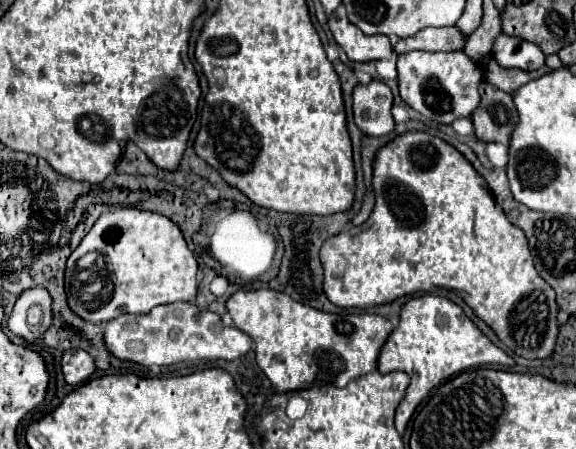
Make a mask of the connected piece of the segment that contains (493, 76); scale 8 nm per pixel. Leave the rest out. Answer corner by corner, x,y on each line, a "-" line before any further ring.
491,59
489,65
487,65
487,71
485,71
485,79
487,79
489,83
493,83
495,87
501,87
501,89
507,91
507,93
515,93
517,87
523,87
525,83
529,83
529,81
533,81
533,79
549,73
549,71
552,70
547,66
535,71
505,69
505,67
501,69
501,67
497,65
497,61

